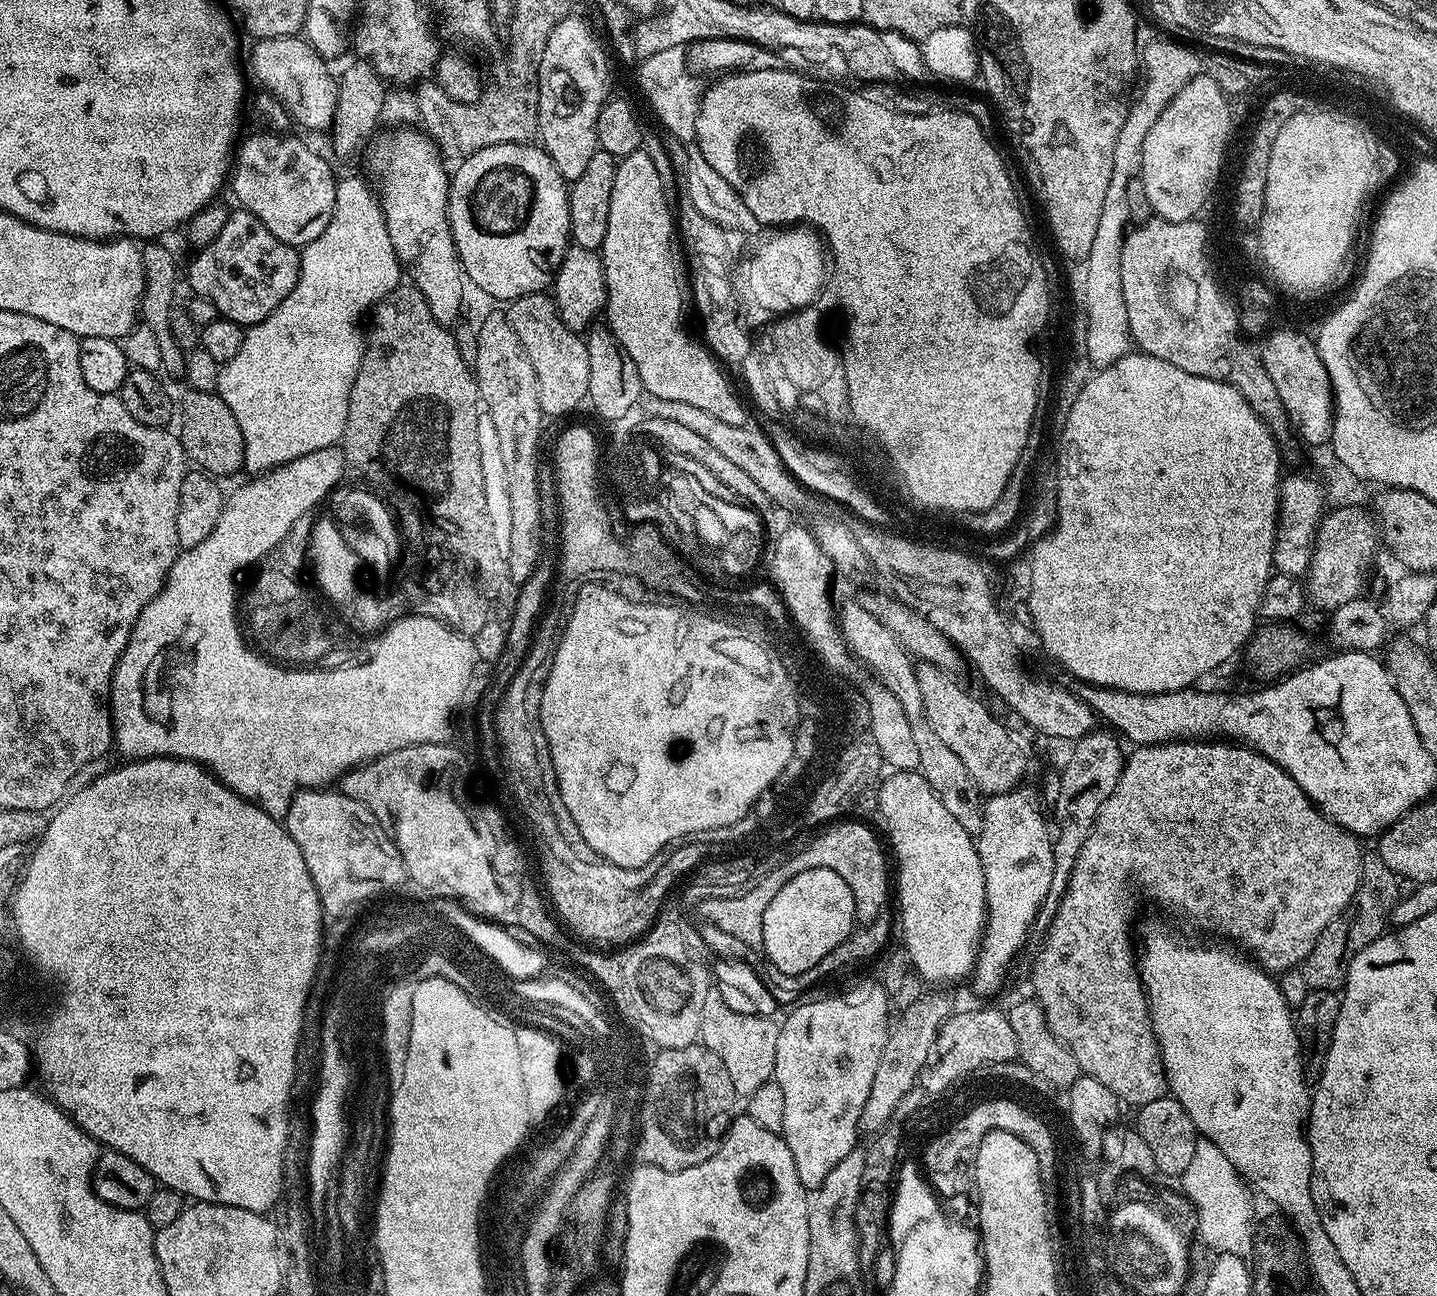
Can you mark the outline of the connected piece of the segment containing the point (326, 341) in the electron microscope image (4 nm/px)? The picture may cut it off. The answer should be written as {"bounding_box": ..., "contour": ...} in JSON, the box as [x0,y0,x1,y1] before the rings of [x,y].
{"bounding_box":[215,178,402,473],"contour":[[[356,178],[341,179],[337,183],[335,210],[330,218],[329,225],[326,226],[318,238],[305,245],[300,252],[300,277],[294,286],[294,290],[290,290],[290,294],[278,306],[278,310],[274,310],[274,314],[270,314],[270,318],[251,325],[245,331],[244,341],[238,350],[238,354],[234,354],[234,358],[227,360],[219,369],[215,391],[230,406],[230,410],[233,411],[238,424],[241,426],[242,438],[245,439],[244,468],[247,471],[250,470],[249,473],[263,473],[265,470],[271,470],[279,465],[289,464],[294,458],[317,452],[323,448],[333,447],[343,441],[344,427],[346,426],[348,407],[350,406],[350,390],[354,386],[354,378],[358,374],[358,366],[364,357],[366,332],[363,327],[360,329],[360,323],[363,320],[365,323],[370,310],[375,309],[376,305],[384,297],[389,296],[395,288],[401,287],[401,284],[402,269],[396,261],[396,255],[388,237],[388,230],[383,222],[383,212],[378,205],[375,193],[373,191],[371,193],[369,188]]]}

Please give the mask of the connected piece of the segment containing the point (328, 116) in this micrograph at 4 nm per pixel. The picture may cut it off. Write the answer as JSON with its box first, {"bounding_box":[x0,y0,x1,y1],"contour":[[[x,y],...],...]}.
{"bounding_box":[252,36,337,132],"contour":[[[266,36],[255,41],[252,68],[281,109],[312,132],[331,129],[335,118],[337,77],[328,73],[329,61],[320,56],[307,39],[294,36]]]}

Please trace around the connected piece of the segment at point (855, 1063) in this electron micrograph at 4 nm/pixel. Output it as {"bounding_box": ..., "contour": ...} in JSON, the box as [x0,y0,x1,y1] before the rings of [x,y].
{"bounding_box":[774,979,890,1190],"contour":[[[875,979],[868,980],[865,984],[856,984],[845,996],[828,996],[825,1000],[812,1000],[809,1004],[804,1004],[801,1008],[796,1008],[784,1020],[784,1025],[779,1025],[776,1033],[776,1057],[774,1066],[776,1067],[774,1079],[778,1087],[782,1090],[782,1126],[783,1138],[786,1146],[790,1146],[790,1154],[794,1154],[794,1166],[798,1170],[798,1178],[803,1182],[805,1189],[813,1190],[819,1187],[821,1182],[830,1174],[840,1162],[846,1160],[853,1147],[856,1145],[858,1133],[861,1131],[861,1116],[863,1108],[870,1102],[868,1095],[873,1095],[874,1074],[880,1065],[880,1056],[884,1052],[884,1047],[888,1041],[890,1031],[890,1020],[888,1024],[888,999],[890,993]]]}

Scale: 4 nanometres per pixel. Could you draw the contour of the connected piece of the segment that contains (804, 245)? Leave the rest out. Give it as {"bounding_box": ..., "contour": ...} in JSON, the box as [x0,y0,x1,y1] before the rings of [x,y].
{"bounding_box":[748,225,828,314],"contour":[[[807,225],[788,226],[768,237],[755,250],[748,268],[748,292],[766,312],[788,314],[811,307],[823,289],[828,274],[823,237]]]}

